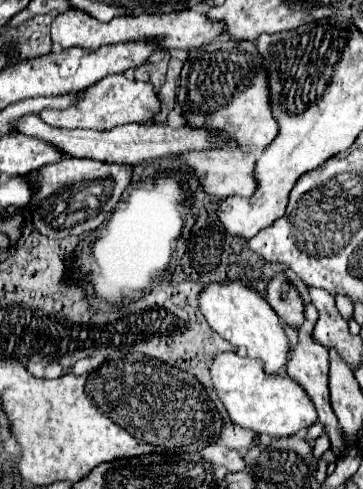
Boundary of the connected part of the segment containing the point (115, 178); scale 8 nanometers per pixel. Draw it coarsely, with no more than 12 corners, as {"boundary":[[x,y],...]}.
{"boundary":[[64,158],[28,174],[34,228],[96,230],[132,168]]}

